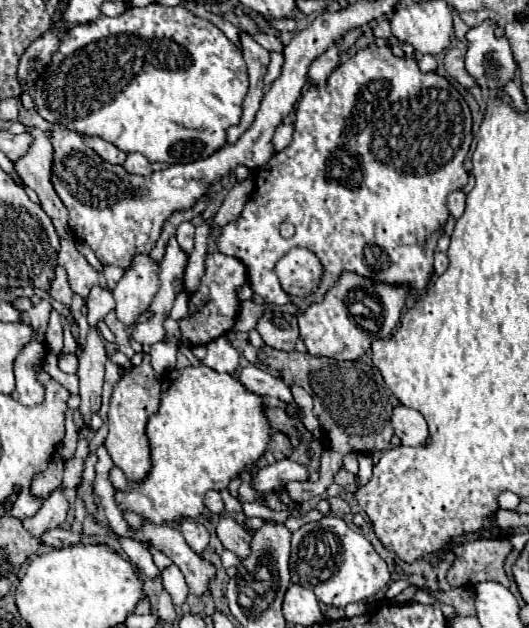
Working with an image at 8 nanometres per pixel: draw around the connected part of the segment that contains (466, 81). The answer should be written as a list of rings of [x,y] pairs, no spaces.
[[[451,47],[451,49],[447,49],[447,53],[445,53],[445,57],[443,57],[443,65],[445,65],[447,75],[453,77],[459,85],[463,85],[463,87],[473,87],[475,83],[471,81],[471,75],[465,71],[463,55],[465,55],[465,49]]]

